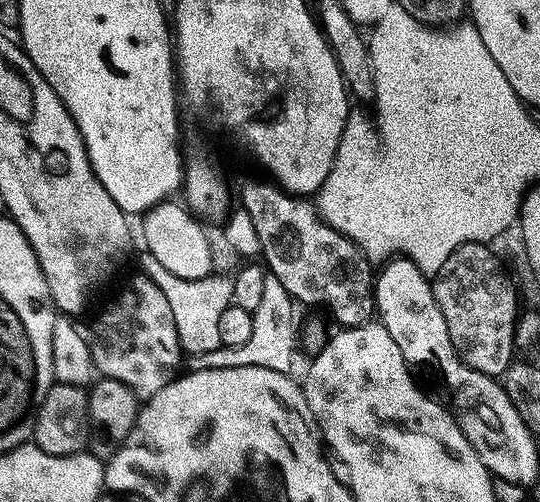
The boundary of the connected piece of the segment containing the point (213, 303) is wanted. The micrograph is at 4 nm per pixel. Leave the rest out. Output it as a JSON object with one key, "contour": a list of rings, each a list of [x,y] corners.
{"contour":[[[148,253],[142,254],[141,263],[145,266],[144,274],[167,297],[167,305],[171,305],[171,313],[175,317],[175,329],[179,333],[181,350],[186,356],[201,355],[200,357],[216,356],[217,351],[222,348],[219,337],[219,321],[223,313],[234,306],[233,279],[228,275],[214,273],[206,279],[199,281],[183,281],[175,277],[175,273],[167,273],[159,261]]]}

